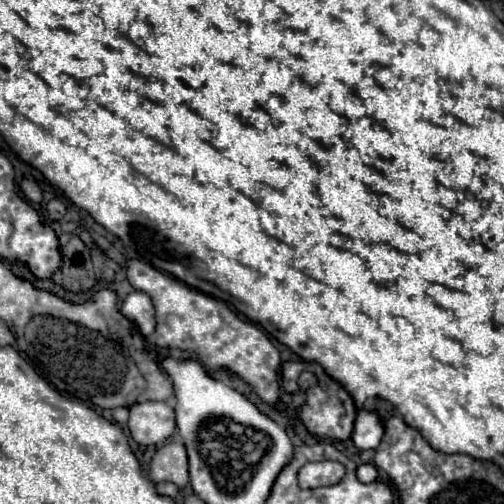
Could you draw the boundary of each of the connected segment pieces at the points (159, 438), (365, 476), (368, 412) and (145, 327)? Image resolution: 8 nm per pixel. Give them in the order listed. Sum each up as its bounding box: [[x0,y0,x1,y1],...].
[[129,401,175,445],[357,465,377,483],[353,409,383,449],[121,291,155,337]]

